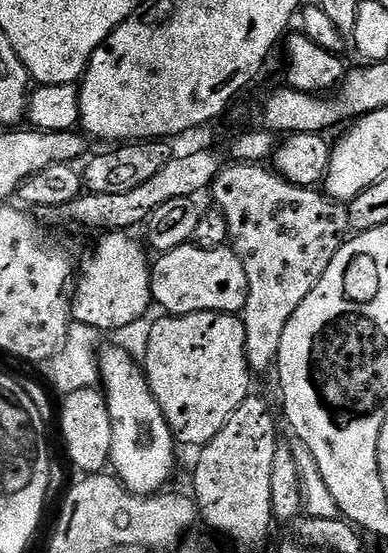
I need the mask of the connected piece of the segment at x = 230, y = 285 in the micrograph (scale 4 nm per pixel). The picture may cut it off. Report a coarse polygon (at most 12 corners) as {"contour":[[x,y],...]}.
{"contour":[[186,245],[152,264],[153,303],[169,315],[247,305],[233,248]]}

